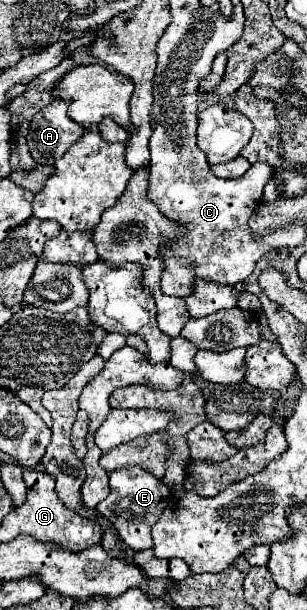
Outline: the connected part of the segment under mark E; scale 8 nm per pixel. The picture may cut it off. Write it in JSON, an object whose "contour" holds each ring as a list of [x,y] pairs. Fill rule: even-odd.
{"contour":[[[125,467],[119,471],[113,471],[109,477],[111,493],[97,505],[97,511],[109,519],[115,525],[115,531],[119,539],[133,551],[143,551],[153,547],[151,539],[151,527],[161,517],[161,511],[169,503],[171,489],[161,483],[155,475],[149,475],[141,467]]]}

